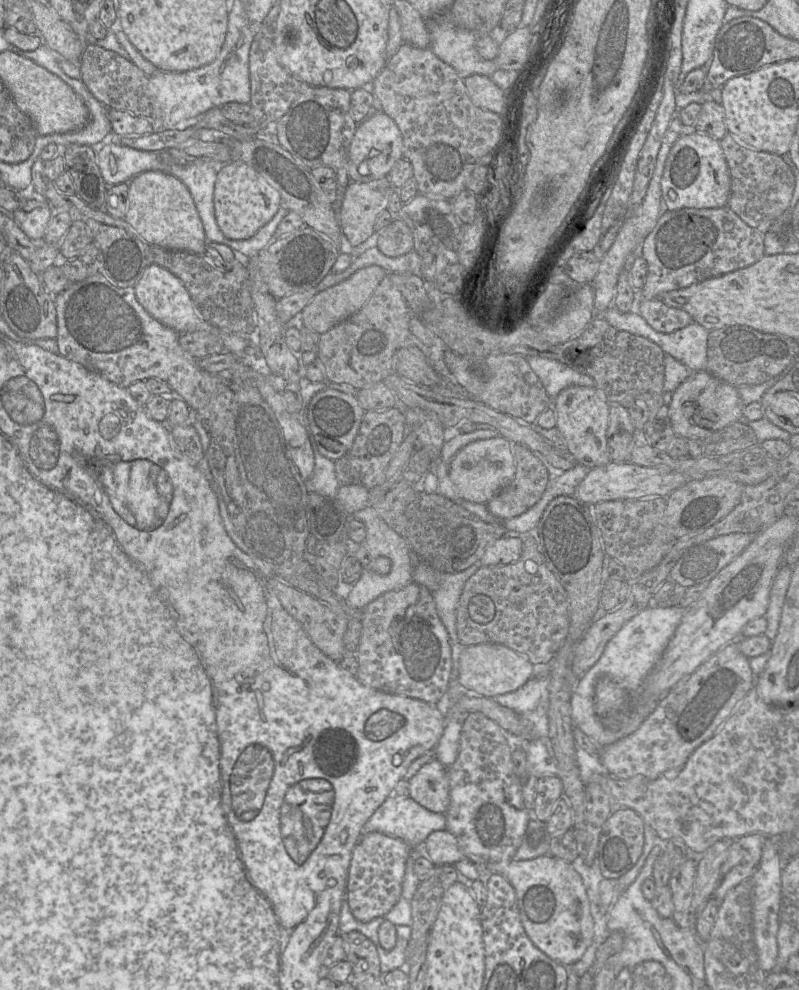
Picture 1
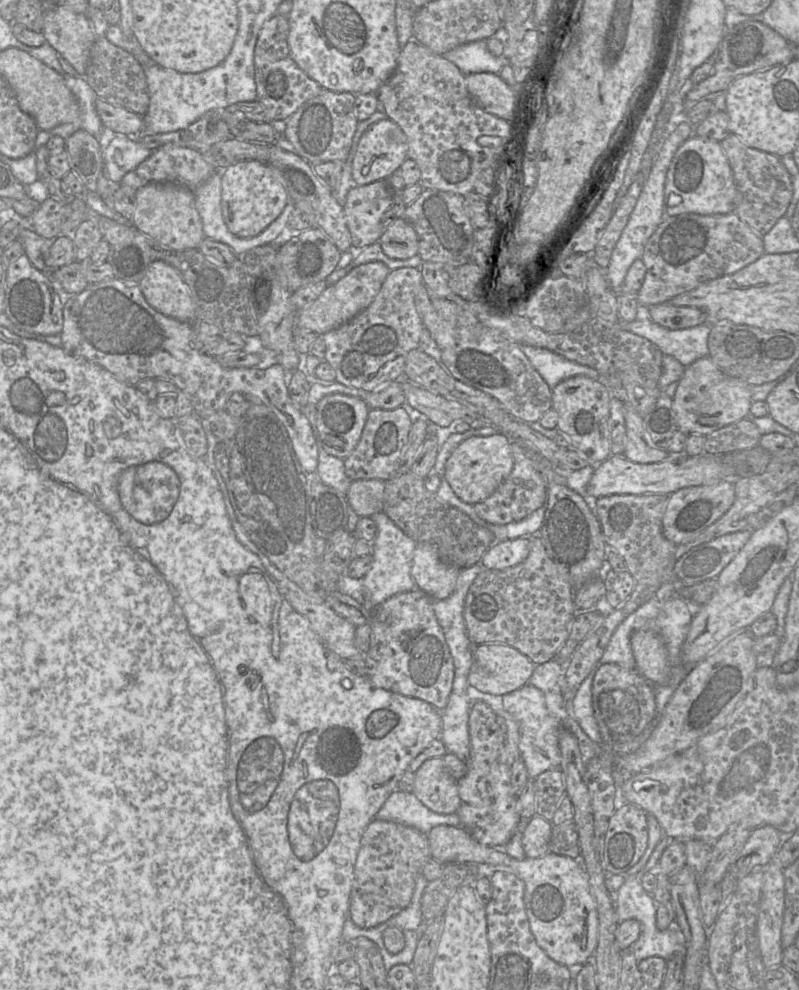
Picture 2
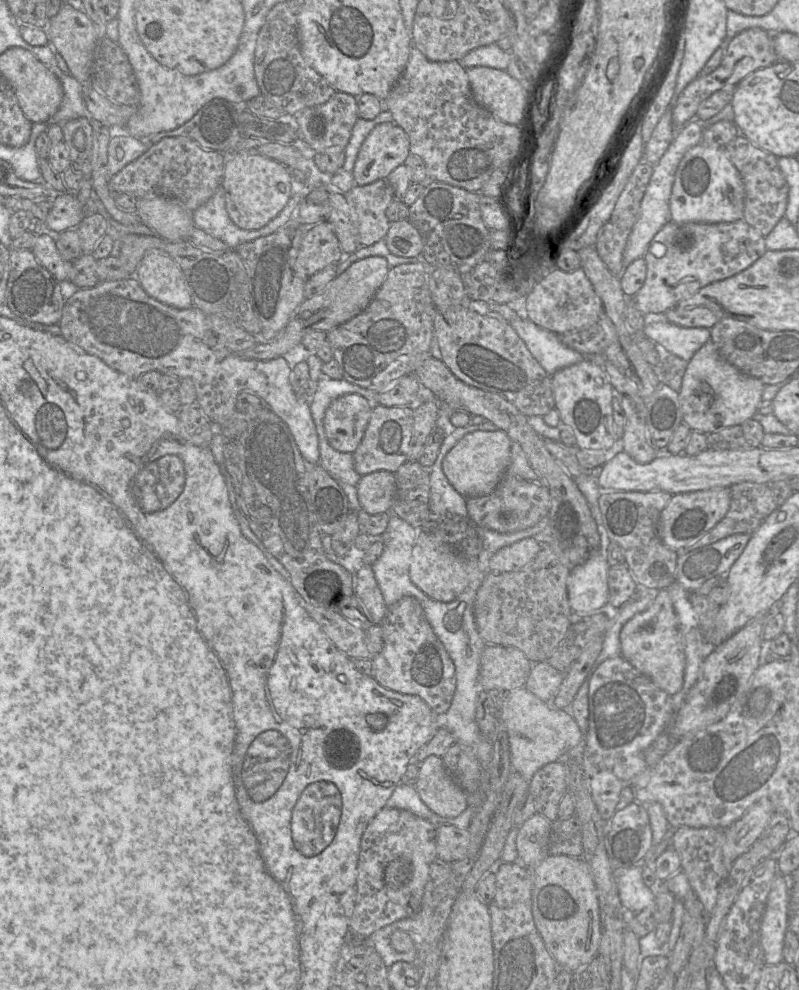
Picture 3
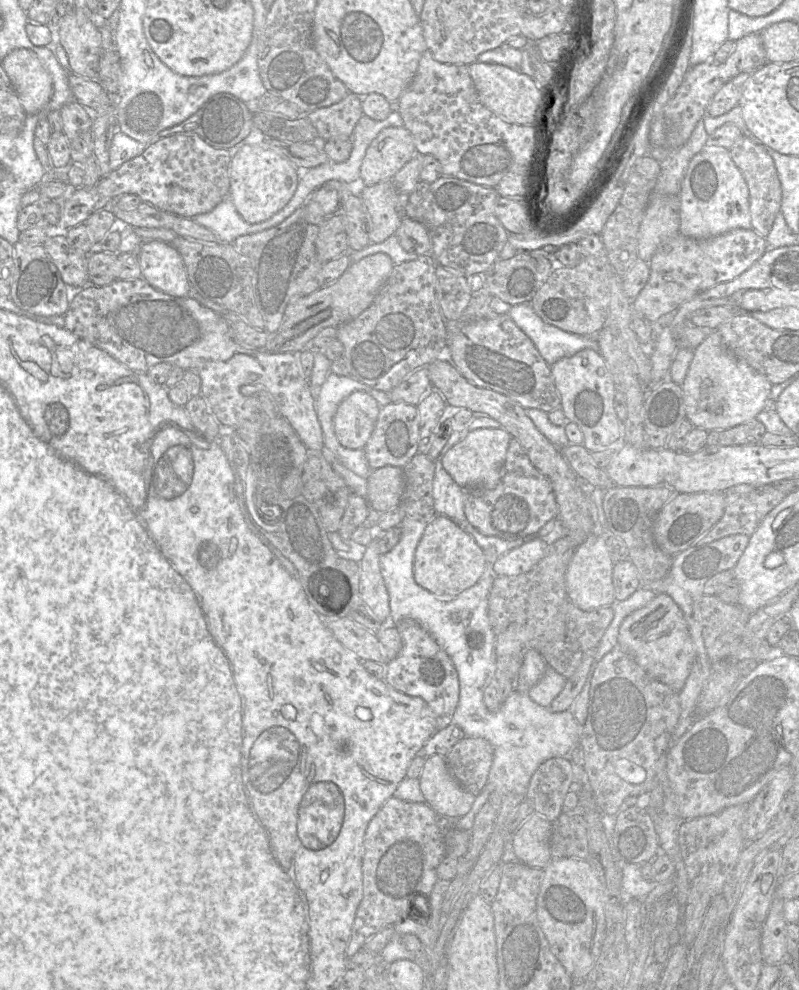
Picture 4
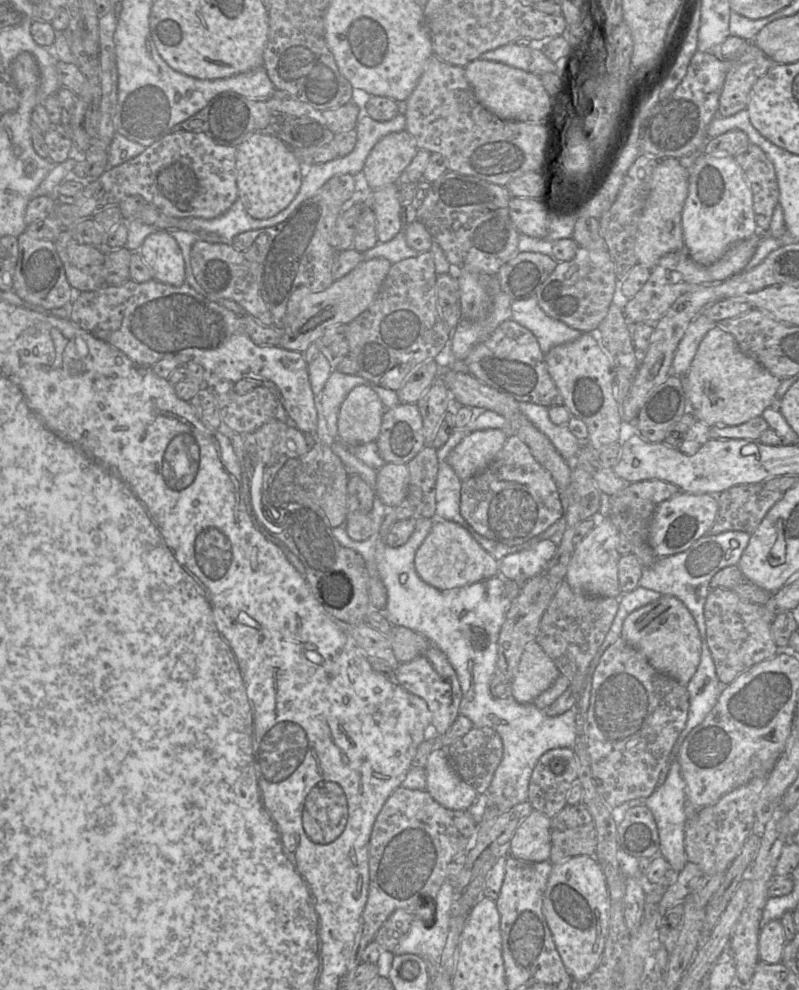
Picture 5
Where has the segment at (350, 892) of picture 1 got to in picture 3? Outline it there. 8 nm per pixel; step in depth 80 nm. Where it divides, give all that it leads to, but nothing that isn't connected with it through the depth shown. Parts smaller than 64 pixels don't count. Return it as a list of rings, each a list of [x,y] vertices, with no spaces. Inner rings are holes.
[[[381,809],[361,839],[357,867],[356,902],[350,918],[350,934],[367,939],[376,930],[400,919],[416,916],[422,909],[431,863],[437,859],[436,826],[402,809]]]

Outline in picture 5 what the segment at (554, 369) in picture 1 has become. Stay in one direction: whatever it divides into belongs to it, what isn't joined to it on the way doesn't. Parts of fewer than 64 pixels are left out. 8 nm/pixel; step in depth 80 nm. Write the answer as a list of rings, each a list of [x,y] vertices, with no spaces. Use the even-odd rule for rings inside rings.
[[[536,297],[513,300],[511,319],[534,334],[544,354],[557,345],[576,340],[583,333],[548,316],[540,308]]]

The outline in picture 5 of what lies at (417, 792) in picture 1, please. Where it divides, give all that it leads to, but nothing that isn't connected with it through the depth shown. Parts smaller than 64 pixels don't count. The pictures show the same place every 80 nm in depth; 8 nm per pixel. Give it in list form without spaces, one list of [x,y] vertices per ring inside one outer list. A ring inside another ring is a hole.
[[[435,748],[426,764],[426,791],[443,807],[468,810],[478,793],[456,773],[445,748]]]

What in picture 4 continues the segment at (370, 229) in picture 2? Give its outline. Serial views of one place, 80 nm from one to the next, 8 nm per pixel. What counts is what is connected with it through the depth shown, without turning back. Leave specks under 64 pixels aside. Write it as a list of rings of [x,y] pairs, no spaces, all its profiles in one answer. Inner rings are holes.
[[[385,180],[372,186],[365,186],[360,198],[368,209],[372,220],[370,242],[380,243],[395,234],[402,219],[396,211],[400,192],[392,180]]]

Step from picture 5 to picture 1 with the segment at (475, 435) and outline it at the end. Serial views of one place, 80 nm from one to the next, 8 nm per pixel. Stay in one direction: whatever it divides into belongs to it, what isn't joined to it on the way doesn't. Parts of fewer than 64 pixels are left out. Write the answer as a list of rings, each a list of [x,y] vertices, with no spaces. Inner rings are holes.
[[[504,437],[476,440],[463,447],[452,459],[448,475],[457,494],[464,500],[486,504],[515,476],[516,464],[511,442]]]

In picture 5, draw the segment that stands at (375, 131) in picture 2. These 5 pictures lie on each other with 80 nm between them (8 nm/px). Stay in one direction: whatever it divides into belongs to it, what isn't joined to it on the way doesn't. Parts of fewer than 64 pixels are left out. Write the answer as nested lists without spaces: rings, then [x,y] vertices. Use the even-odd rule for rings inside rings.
[[[406,129],[381,138],[369,153],[363,169],[369,187],[374,190],[398,183],[417,152],[416,140]]]

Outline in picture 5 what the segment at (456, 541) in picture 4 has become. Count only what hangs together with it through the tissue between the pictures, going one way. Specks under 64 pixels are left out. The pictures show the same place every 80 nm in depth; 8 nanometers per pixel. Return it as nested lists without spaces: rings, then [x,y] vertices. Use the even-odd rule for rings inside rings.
[[[434,519],[429,534],[416,552],[414,565],[424,582],[440,590],[461,588],[499,575],[499,561],[486,552],[467,529],[443,519]]]

